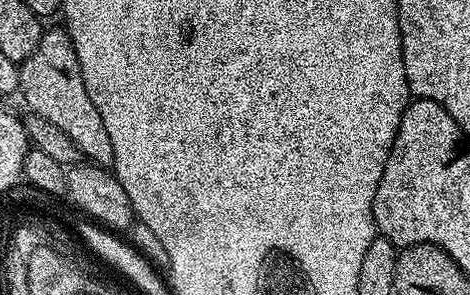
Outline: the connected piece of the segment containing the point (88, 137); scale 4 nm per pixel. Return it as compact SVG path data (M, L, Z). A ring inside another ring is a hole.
M48 27L37 50L33 50L33 54L29 54L29 58L25 58L19 65L18 95L23 96L32 113L41 115L63 130L90 163L114 165L113 142L109 142L105 122L101 122L101 114L97 114L97 106L93 106L93 98L85 86L85 78L73 50L71 33L59 28Z

